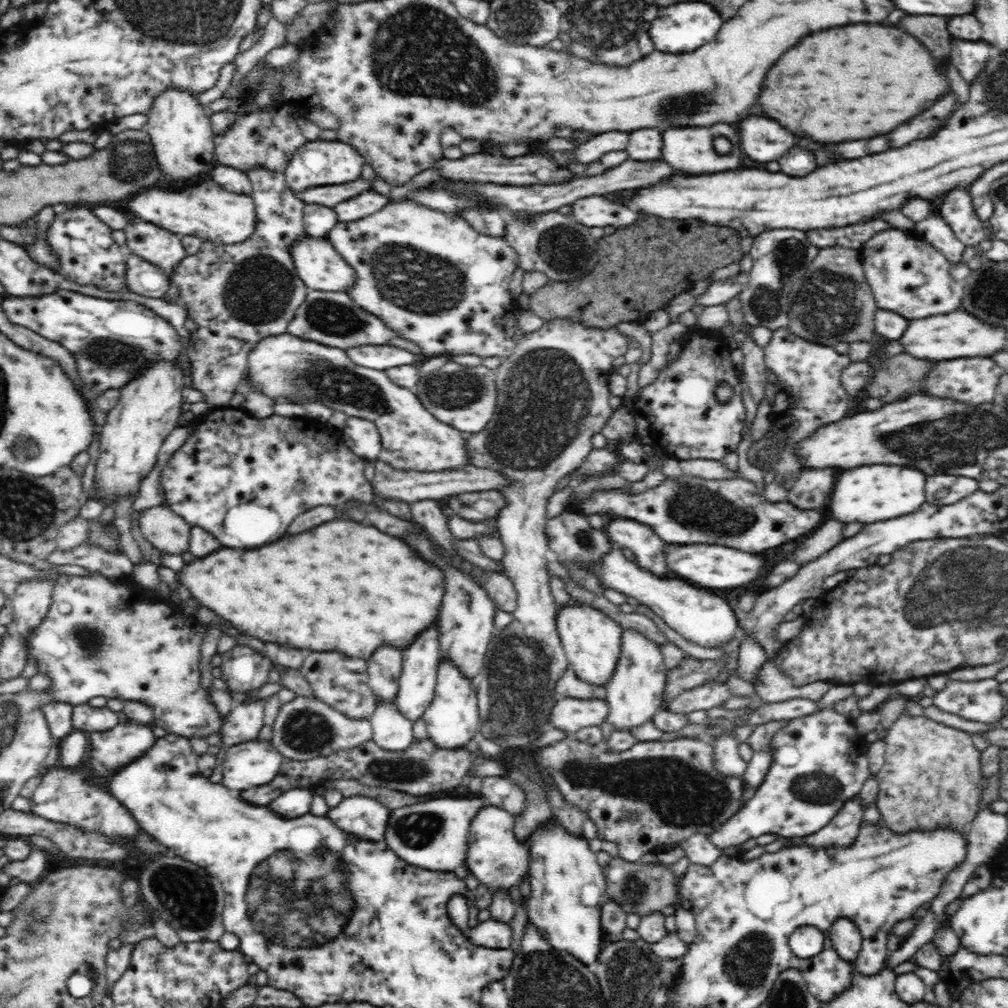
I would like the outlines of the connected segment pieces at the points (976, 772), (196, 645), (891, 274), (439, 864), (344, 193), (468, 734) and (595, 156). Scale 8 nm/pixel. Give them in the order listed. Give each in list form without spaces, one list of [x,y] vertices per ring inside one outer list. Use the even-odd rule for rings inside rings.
[[[903,712],[886,732],[885,761],[877,775],[876,805],[881,820],[890,831],[904,835],[915,831],[952,829],[967,832],[979,812],[978,802],[988,786],[981,775],[981,752],[974,747],[971,733],[933,721],[926,716],[908,716]]]
[[[92,573],[89,576],[67,576],[60,574],[54,585],[52,594],[52,604],[48,610],[46,618],[43,619],[42,624],[38,626],[30,635],[26,636],[26,645],[28,645],[28,658],[27,663],[34,663],[38,667],[38,673],[43,673],[52,679],[52,685],[46,690],[53,697],[53,701],[60,703],[86,704],[92,698],[103,697],[106,699],[120,699],[122,701],[134,701],[152,708],[154,719],[150,722],[151,725],[164,728],[167,733],[177,734],[188,739],[192,736],[201,736],[208,738],[210,734],[219,734],[222,725],[222,715],[216,709],[215,705],[211,702],[211,691],[204,688],[201,684],[200,674],[200,656],[201,644],[203,638],[208,634],[206,625],[205,630],[198,626],[198,634],[192,634],[188,628],[180,628],[180,616],[176,620],[176,612],[168,608],[168,600],[156,599],[150,597],[146,592],[135,583],[132,576],[122,578],[108,579],[102,576],[102,573]]]
[[[895,228],[879,231],[860,248],[862,270],[880,309],[891,310],[909,321],[930,315],[948,314],[961,308],[965,290],[950,275],[951,262],[921,234],[905,233]]]
[[[474,796],[439,797],[390,810],[390,822],[384,840],[408,864],[423,869],[453,872],[467,860],[468,838],[472,819],[484,807],[484,798]]]
[[[374,176],[372,180],[358,178],[358,180],[346,182],[346,184],[315,186],[293,193],[298,201],[302,201],[304,204],[316,204],[334,209],[334,206],[337,206],[340,202],[345,202],[349,198],[354,198],[358,194],[370,190],[376,179],[382,178],[379,178],[379,176]]]
[[[441,658],[437,670],[437,684],[432,702],[426,708],[423,719],[429,738],[437,748],[462,748],[472,738],[479,738],[482,722],[479,713],[478,698],[472,690],[472,681],[468,680],[449,658]]]
[[[608,132],[594,136],[589,142],[578,146],[574,150],[575,160],[584,165],[598,161],[604,153],[624,151],[629,142],[629,134],[622,132]]]

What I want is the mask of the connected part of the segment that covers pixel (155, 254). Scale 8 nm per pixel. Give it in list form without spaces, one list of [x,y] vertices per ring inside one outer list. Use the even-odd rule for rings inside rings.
[[[150,222],[128,223],[123,228],[125,249],[161,268],[168,276],[187,256],[180,236]]]

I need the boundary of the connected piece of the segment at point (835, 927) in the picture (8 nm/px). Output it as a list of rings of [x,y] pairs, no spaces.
[[[838,918],[830,926],[830,942],[832,948],[845,961],[853,963],[861,949],[862,935],[859,928],[847,918]]]

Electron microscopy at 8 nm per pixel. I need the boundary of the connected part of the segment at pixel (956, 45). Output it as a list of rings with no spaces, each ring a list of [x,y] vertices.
[[[952,38],[952,63],[966,82],[972,84],[984,66],[996,55],[996,48],[986,41],[966,41]]]

